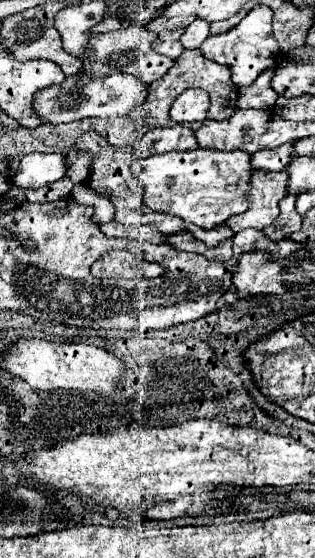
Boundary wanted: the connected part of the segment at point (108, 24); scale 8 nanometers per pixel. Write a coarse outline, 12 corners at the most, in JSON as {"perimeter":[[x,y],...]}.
{"perimeter":[[107,16],[95,26],[95,32],[123,28],[119,18]]}

